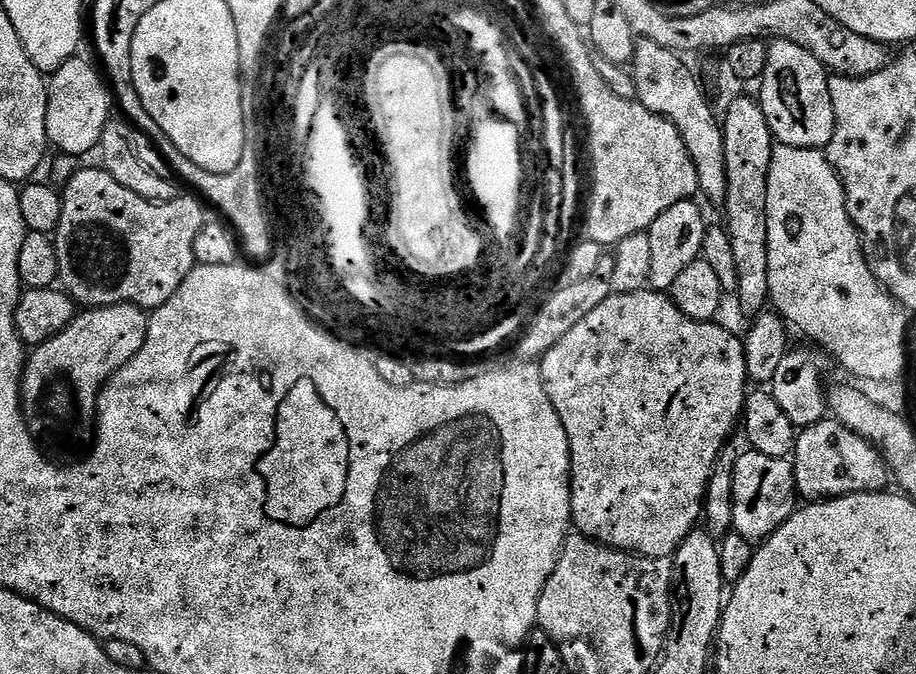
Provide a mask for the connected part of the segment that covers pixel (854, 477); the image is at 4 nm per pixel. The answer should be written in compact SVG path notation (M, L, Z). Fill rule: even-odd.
M825 418L797 435L792 469L797 493L808 502L859 492L883 492L890 484L888 465L880 451L869 440L846 430L846 426L834 418Z

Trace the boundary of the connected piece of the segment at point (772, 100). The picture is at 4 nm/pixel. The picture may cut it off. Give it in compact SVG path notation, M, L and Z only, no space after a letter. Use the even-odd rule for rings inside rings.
M774 40L768 44L766 70L758 84L760 87L758 103L760 109L766 114L766 122L770 126L773 137L781 145L796 148L827 149L836 129L836 115L834 114L832 95L828 85L829 79L828 69L824 67L822 62L818 62L818 58L814 58L814 54L810 54L810 50L802 50L802 46L785 40Z

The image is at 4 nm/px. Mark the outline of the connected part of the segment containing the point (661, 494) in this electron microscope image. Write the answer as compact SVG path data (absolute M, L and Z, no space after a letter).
M655 290L621 292L606 297L597 309L578 322L568 334L545 353L539 361L540 377L546 394L568 435L572 451L572 524L579 535L598 544L618 548L638 556L671 557L688 535L701 523L704 491L722 442L732 431L737 431L738 421L744 410L744 397L750 388L744 341L727 332L720 322L692 320L665 293Z

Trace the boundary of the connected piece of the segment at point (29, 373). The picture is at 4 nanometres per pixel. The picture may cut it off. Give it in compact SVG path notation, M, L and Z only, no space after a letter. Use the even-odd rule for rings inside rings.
M134 304L84 310L66 329L31 349L20 382L24 419L33 433L84 440L93 435L96 401L108 379L142 350L148 337L148 316Z

